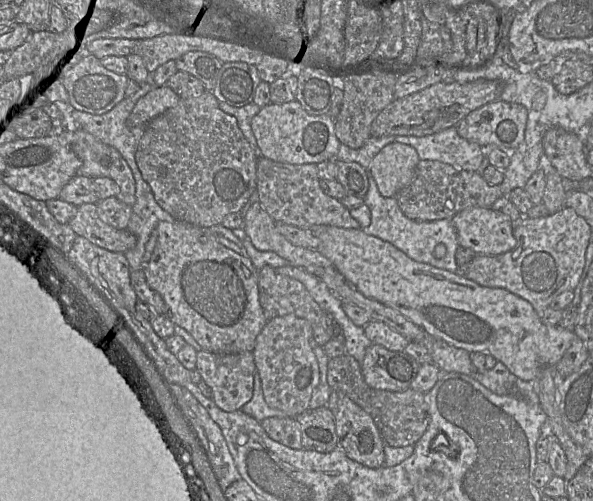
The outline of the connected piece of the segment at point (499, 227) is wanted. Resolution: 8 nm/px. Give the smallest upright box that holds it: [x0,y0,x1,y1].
[451,207,515,256]

